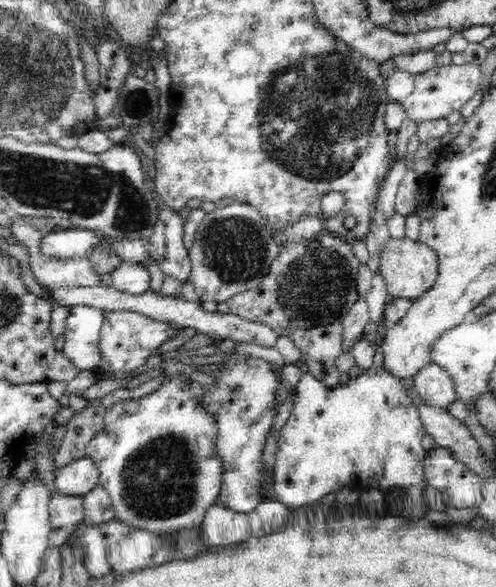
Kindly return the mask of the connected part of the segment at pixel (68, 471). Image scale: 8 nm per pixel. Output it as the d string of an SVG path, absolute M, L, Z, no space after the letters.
M82 457L55 470L52 490L58 496L84 496L99 483L98 465L90 457Z

